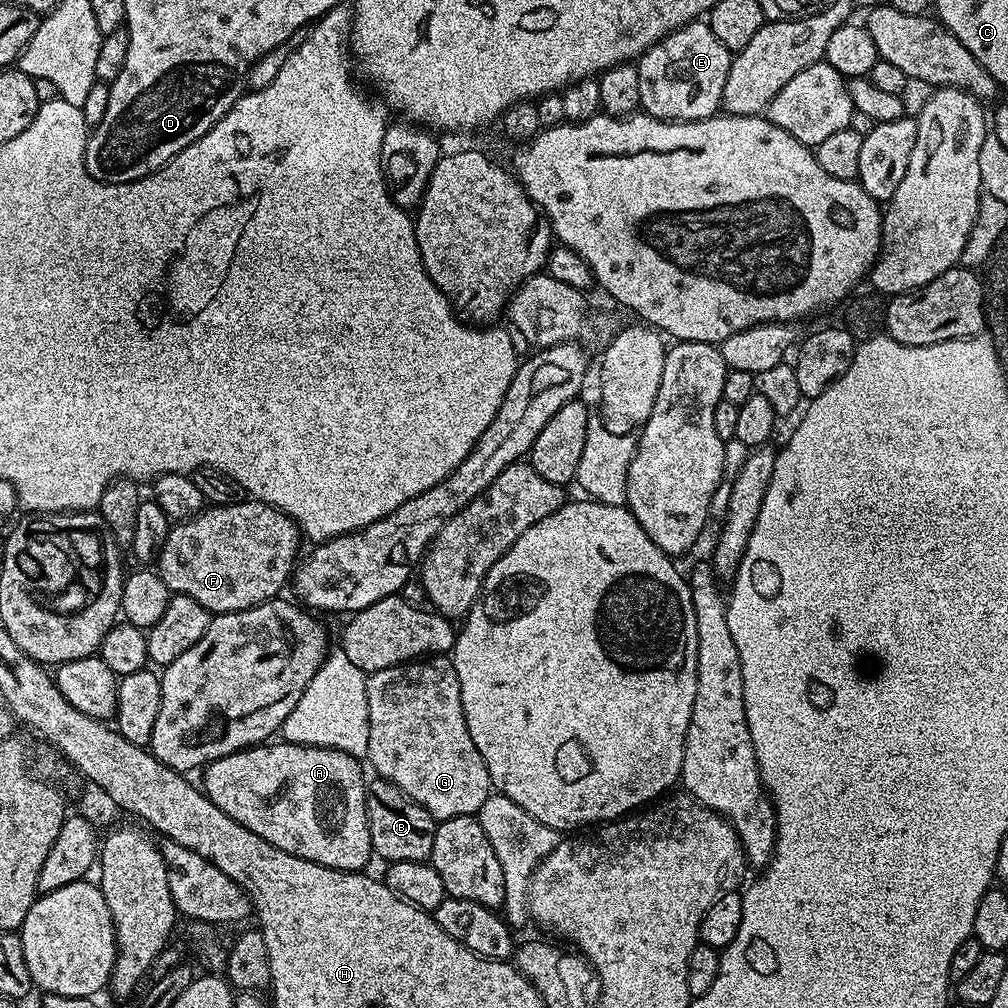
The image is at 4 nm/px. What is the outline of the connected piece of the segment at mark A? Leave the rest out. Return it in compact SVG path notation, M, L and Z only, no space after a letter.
M265 742L259 746L243 748L241 752L223 756L212 764L207 765L202 772L202 775L204 775L202 791L208 795L210 802L214 802L214 806L218 806L218 810L222 810L230 818L234 818L234 822L246 826L246 830L254 830L254 834L258 834L258 838L266 838L266 842L278 846L278 850L286 850L286 854L294 854L298 858L306 858L306 862L321 864L339 872L364 872L367 869L367 864L374 860L374 853L372 850L372 839L370 838L368 815L366 814L368 785L366 783L366 775L364 776L363 770L360 769L361 761L342 750L334 750L333 748L319 748L318 746L290 744L287 742L272 743L276 742Z

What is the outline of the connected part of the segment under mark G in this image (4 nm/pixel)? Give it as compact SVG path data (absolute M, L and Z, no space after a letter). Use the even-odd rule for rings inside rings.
M447 655L421 658L407 664L399 664L393 668L371 673L368 676L368 685L366 686L366 706L370 722L370 742L368 743L366 760L367 763L372 763L372 768L376 771L373 773L379 779L388 780L394 786L398 786L398 790L402 790L411 800L422 805L438 822L459 816L476 816L479 813L482 802L486 802L486 798L493 795L494 785L486 770L486 762L482 758L482 754L478 754L478 746L474 746L474 738L470 738L470 730L466 726L466 718L462 710L462 694L460 693L458 674Z

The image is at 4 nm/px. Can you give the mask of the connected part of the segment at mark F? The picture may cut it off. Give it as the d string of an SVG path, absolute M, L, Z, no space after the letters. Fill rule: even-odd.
M247 498L236 505L205 507L194 518L173 523L154 564L162 582L166 582L175 595L188 595L209 614L237 612L277 599L283 593L280 591L287 580L289 583L301 555L300 540L302 533L299 526L281 508Z

